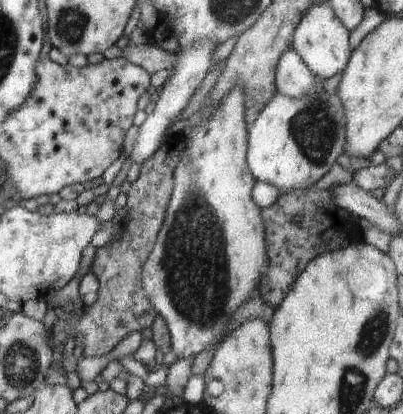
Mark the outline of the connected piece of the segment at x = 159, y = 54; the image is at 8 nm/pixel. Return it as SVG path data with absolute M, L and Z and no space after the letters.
M150 43L126 46L122 57L135 66L143 67L150 75L161 69L172 73L177 60L177 55Z

